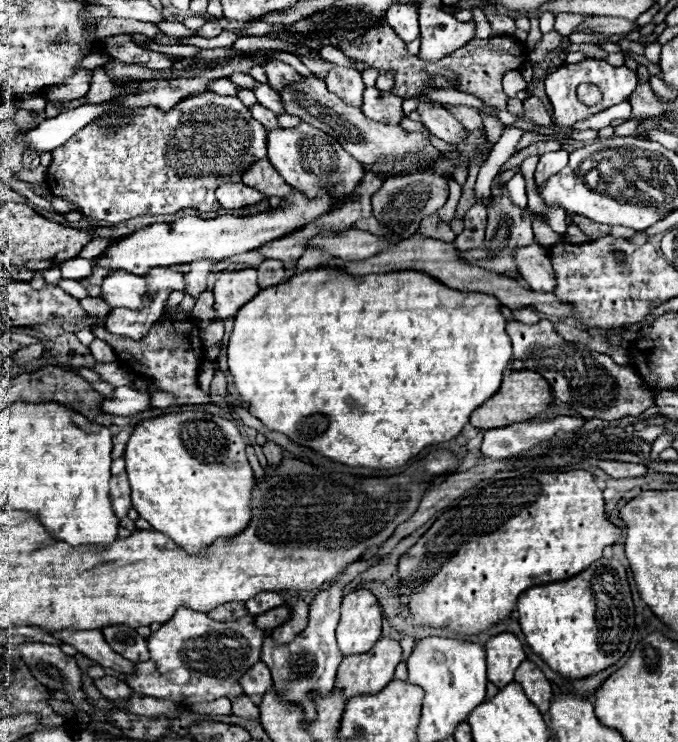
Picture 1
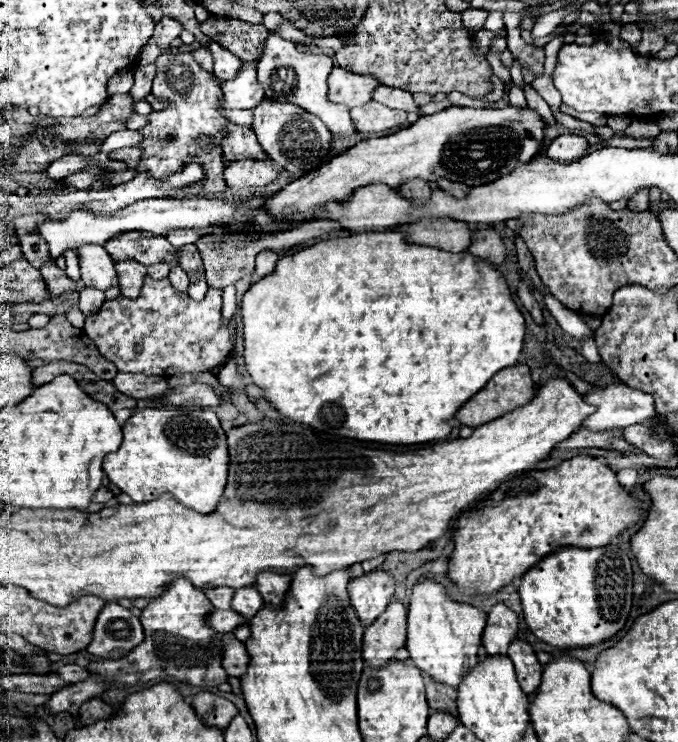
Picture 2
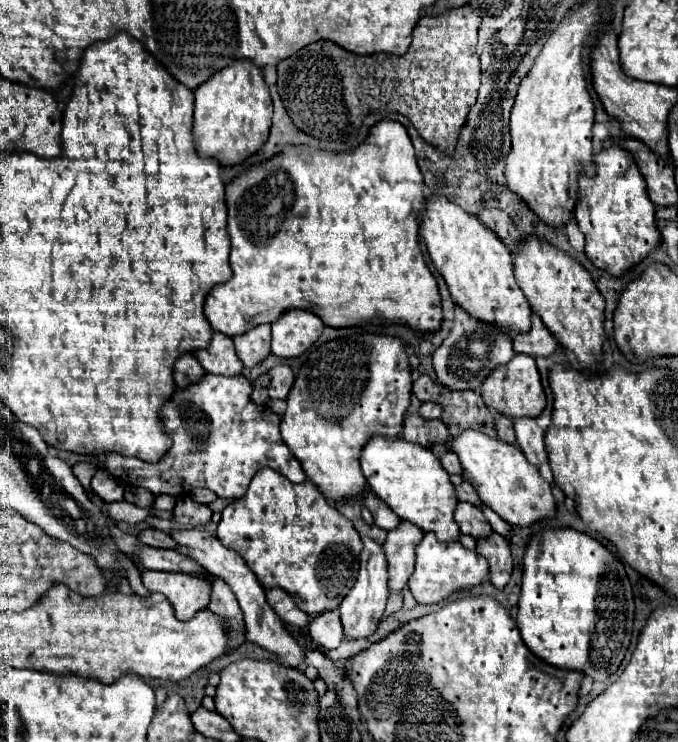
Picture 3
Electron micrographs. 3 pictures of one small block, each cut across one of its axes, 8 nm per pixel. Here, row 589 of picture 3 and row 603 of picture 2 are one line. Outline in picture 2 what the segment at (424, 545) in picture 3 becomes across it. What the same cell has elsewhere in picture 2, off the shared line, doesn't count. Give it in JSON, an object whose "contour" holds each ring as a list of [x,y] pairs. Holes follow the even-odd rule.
{"contour":[[[418,580],[412,588],[408,606],[408,640],[406,650],[414,660],[416,668],[430,674],[432,678],[452,684],[458,688],[460,680],[478,662],[478,644],[486,624],[486,614],[464,602],[454,602],[446,588],[436,580]]]}

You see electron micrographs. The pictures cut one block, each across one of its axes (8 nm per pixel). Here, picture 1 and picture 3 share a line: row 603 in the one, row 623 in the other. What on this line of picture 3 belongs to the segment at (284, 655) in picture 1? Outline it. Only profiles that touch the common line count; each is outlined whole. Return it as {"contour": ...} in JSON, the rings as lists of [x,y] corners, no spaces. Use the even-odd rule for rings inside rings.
{"contour":[[[330,610],[330,612],[324,612],[318,618],[314,618],[314,622],[308,628],[308,634],[318,646],[322,646],[326,650],[338,648],[344,640],[344,630],[342,630],[338,610]]]}

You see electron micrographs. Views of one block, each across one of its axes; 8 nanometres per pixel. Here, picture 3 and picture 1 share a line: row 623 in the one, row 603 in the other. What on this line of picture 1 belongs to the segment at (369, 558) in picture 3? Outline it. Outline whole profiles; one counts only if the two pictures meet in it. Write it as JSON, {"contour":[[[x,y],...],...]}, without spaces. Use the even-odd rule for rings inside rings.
{"contour":[[[352,590],[342,600],[342,612],[340,612],[340,624],[336,628],[336,640],[338,648],[344,656],[350,654],[362,654],[368,652],[382,634],[382,610],[376,600],[376,596],[370,590]]]}

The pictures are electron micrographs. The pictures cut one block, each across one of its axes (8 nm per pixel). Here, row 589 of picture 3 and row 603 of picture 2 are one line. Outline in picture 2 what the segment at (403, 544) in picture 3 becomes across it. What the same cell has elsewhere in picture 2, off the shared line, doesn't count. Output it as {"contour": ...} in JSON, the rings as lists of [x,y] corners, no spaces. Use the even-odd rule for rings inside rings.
{"contour":[[[400,600],[388,604],[388,608],[366,628],[364,632],[364,662],[372,668],[382,668],[394,658],[396,650],[406,644],[408,610]]]}

